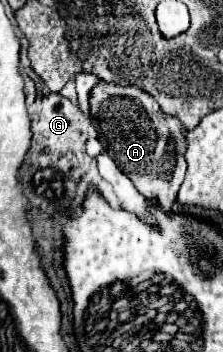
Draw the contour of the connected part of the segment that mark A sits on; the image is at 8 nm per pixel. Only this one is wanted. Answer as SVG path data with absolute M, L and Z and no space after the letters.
M96 83L90 95L90 113L98 127L98 141L114 159L118 169L142 191L146 199L158 201L166 215L172 215L178 189L186 173L186 129L178 119L162 115L156 99L140 87Z

